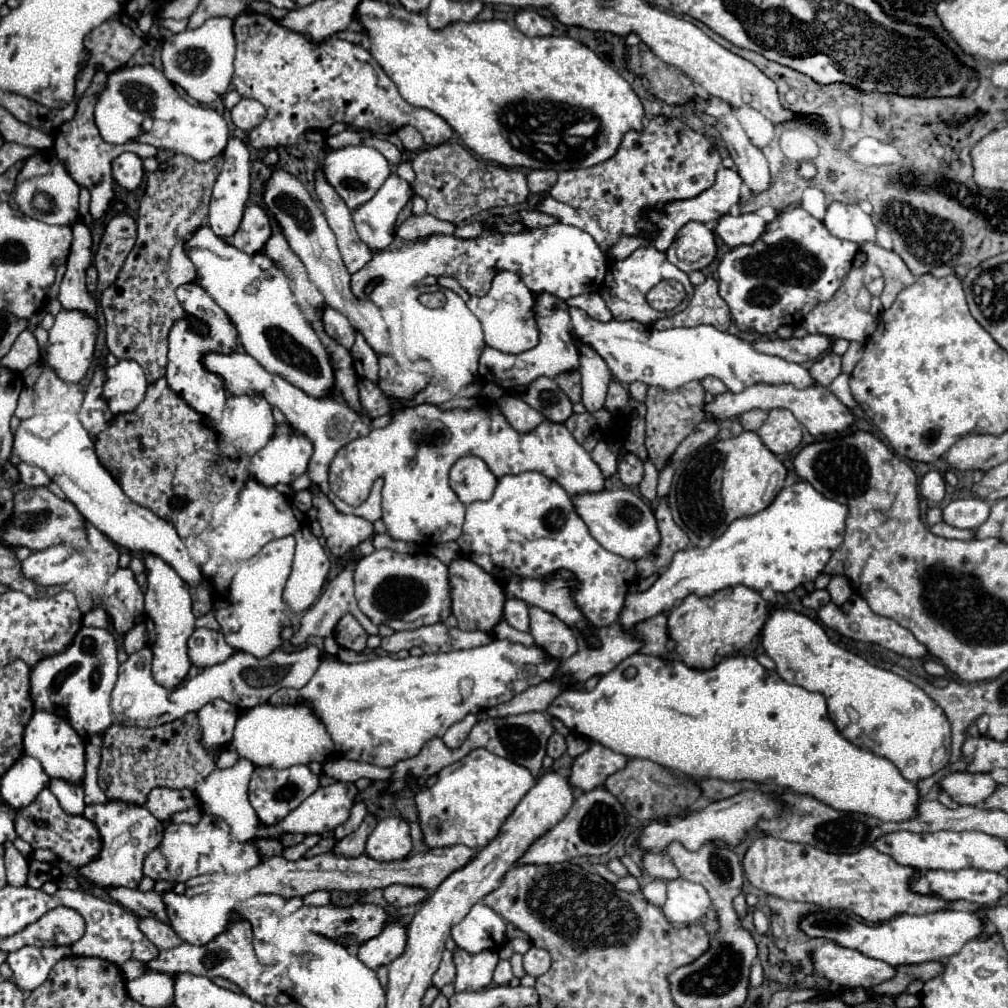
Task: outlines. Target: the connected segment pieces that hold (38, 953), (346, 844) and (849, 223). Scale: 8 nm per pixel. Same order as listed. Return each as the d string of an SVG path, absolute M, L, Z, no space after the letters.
M23 946L7 956L7 964L13 970L15 984L21 990L31 992L47 980L53 964L67 956L71 956L69 946L49 946L49 948Z
M367 814L363 824L349 836L345 836L343 840L337 842L337 846L333 848L335 854L345 854L345 856L359 856L365 852L365 842L369 838L369 834L373 832L373 828L377 826L377 818L373 814Z
M831 202L823 222L833 236L843 240L853 240L861 244L871 242L875 238L875 224L871 216L863 212L857 204Z

